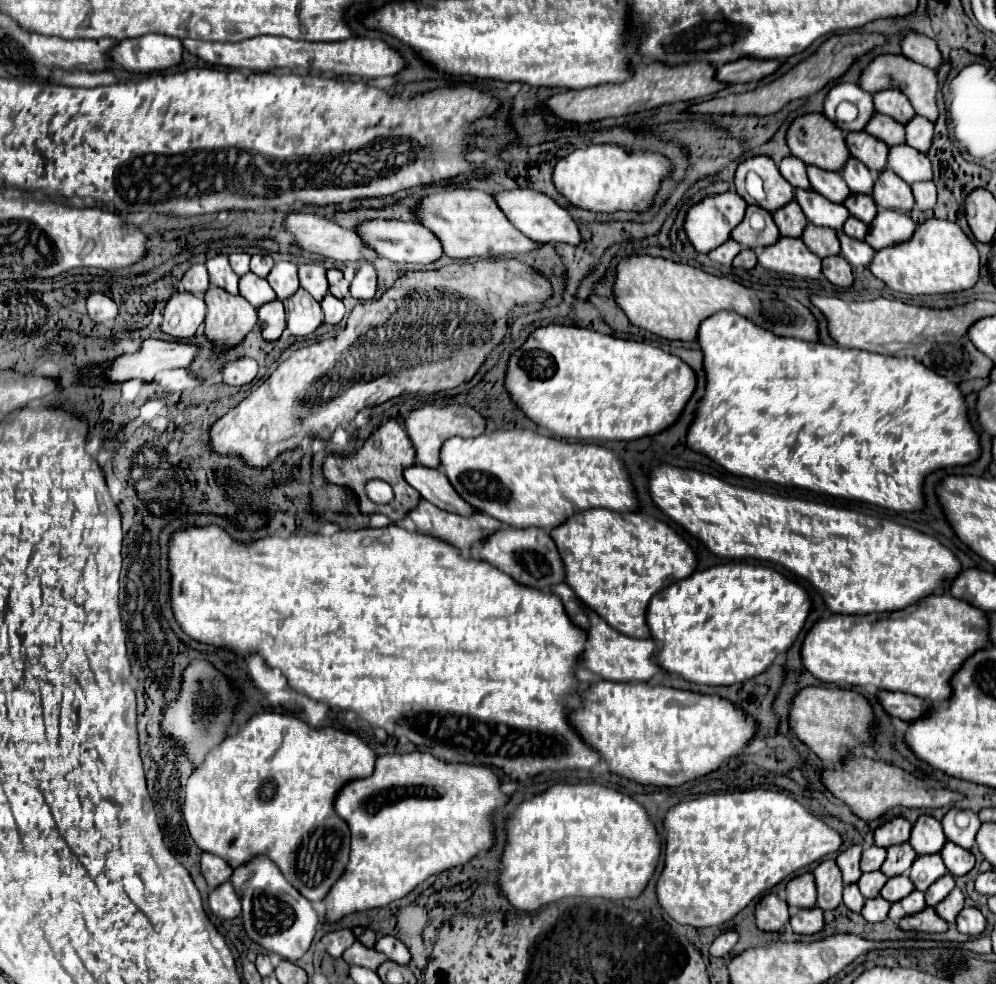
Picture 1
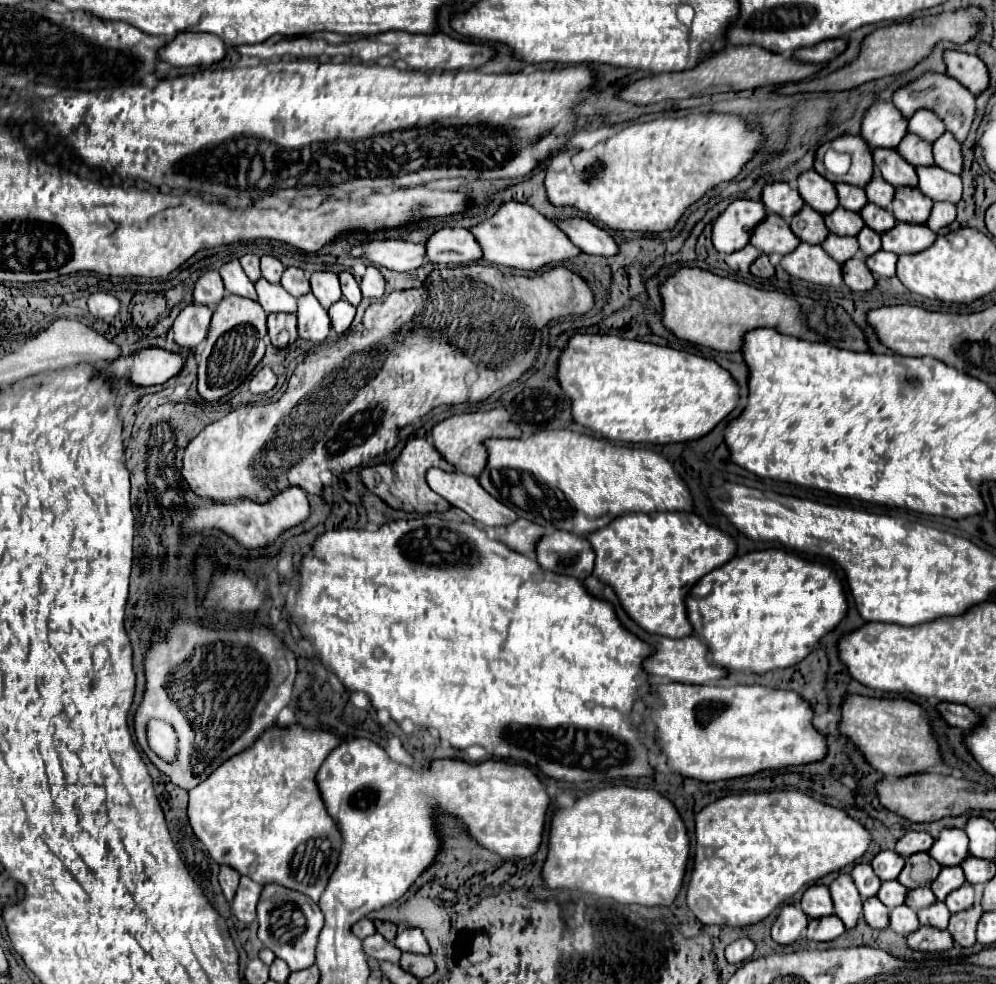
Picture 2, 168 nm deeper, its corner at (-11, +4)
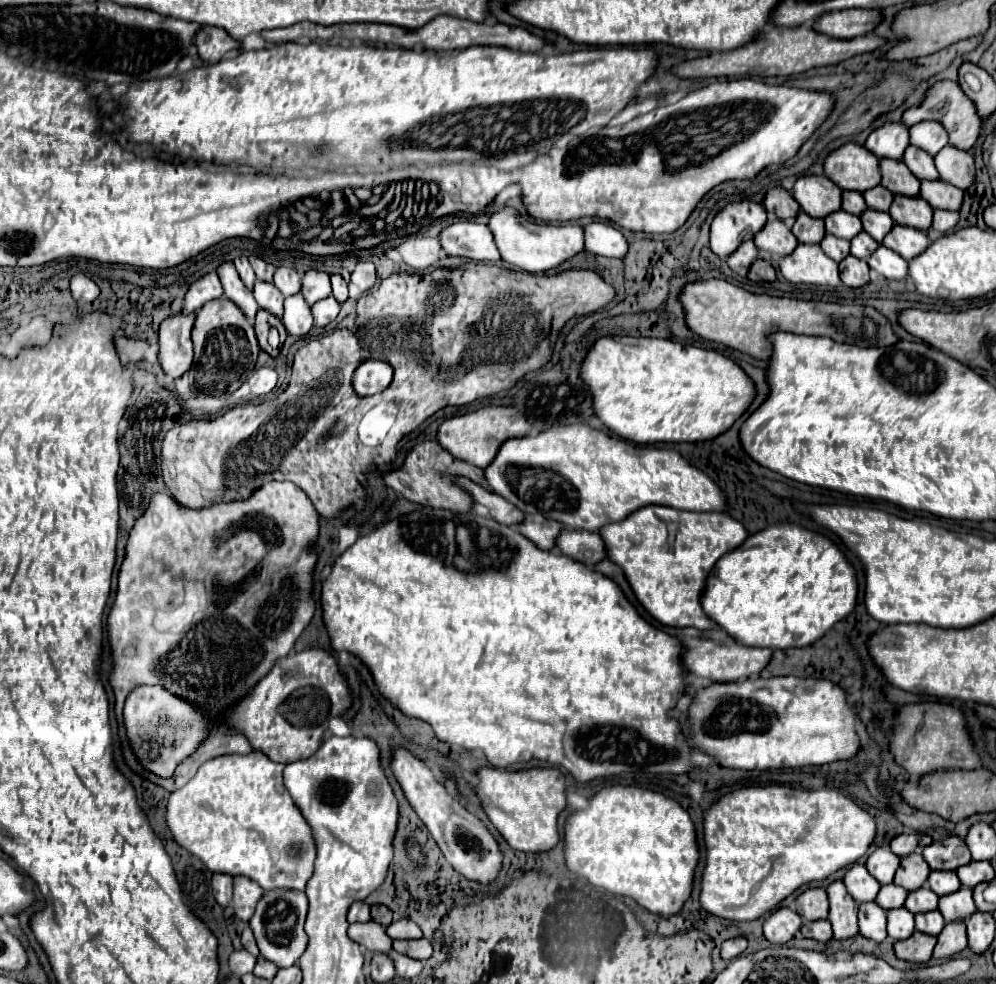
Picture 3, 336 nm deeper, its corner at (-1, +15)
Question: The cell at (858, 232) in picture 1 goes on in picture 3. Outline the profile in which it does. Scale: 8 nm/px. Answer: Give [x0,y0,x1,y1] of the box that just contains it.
[851,231,879,259]

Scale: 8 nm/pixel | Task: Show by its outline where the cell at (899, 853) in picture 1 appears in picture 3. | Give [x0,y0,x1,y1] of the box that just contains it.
[893,857,931,891]

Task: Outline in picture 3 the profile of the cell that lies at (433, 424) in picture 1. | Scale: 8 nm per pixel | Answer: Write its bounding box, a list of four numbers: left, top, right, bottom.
[437,405,531,469]

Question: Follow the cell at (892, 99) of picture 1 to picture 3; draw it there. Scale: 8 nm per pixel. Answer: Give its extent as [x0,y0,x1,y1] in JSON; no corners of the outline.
[909,121,947,155]

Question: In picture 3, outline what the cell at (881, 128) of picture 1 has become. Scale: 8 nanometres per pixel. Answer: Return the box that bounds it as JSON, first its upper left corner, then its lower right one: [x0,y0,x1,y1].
[903,145,939,179]

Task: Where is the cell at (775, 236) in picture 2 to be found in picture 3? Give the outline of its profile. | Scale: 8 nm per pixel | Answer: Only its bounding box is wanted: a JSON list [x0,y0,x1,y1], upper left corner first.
[753,219,797,255]

